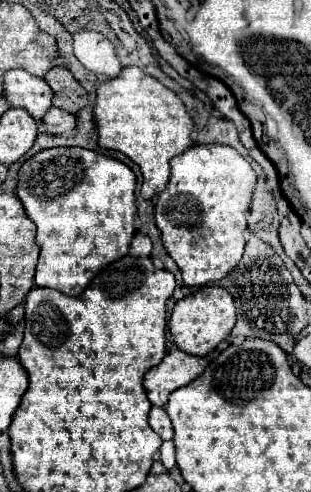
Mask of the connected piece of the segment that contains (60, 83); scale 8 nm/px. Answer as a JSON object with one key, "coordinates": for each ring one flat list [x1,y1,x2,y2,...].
{"coordinates":[[57,65,55,69,51,69,51,73,47,73,45,81,55,93,53,99,55,107,77,115,89,103,87,91,79,85,79,81,73,77,73,73,67,67]]}

